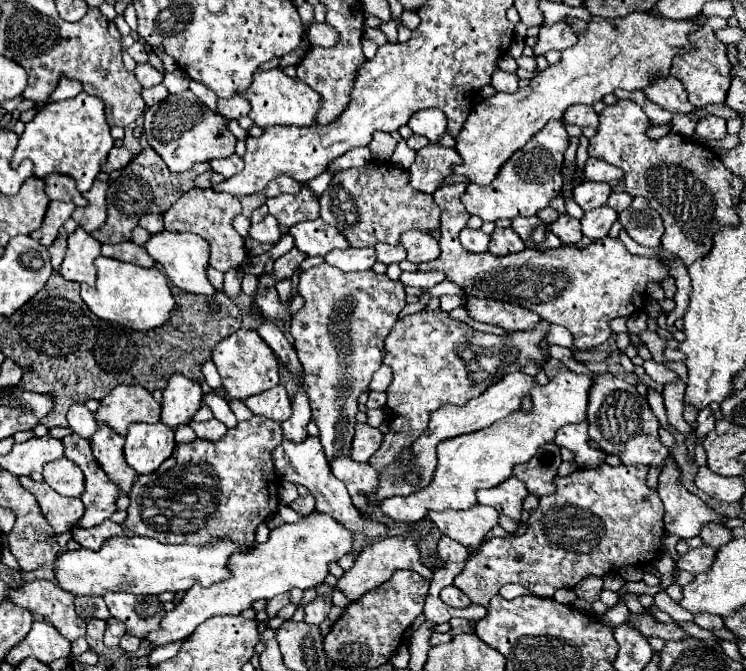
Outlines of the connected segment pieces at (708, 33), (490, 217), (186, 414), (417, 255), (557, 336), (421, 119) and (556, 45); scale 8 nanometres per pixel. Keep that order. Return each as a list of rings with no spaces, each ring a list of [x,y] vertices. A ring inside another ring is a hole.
[[[708,22],[702,26],[702,30],[692,34],[692,42],[696,44],[694,50],[688,50],[686,56],[678,58],[672,64],[670,74],[674,78],[678,78],[684,84],[684,90],[688,92],[688,100],[694,106],[708,106],[708,104],[724,104],[726,102],[726,94],[730,88],[730,62],[726,56],[726,48],[724,44],[720,44],[720,40],[716,40],[714,36],[714,24]]]
[[[550,120],[536,136],[528,140],[514,156],[510,156],[498,170],[496,178],[488,186],[470,184],[462,194],[462,202],[470,214],[480,216],[484,222],[496,222],[500,218],[536,216],[538,210],[548,208],[550,202],[562,192],[562,160],[568,148],[568,134],[562,120]]]
[[[174,374],[164,390],[160,422],[164,422],[170,428],[190,422],[196,410],[200,408],[200,400],[202,400],[200,384],[186,378],[184,374]]]
[[[422,230],[404,232],[400,238],[400,244],[406,248],[408,260],[414,264],[430,262],[430,260],[436,260],[440,256],[438,240],[432,234],[422,232]]]
[[[550,326],[550,330],[548,330],[548,342],[550,344],[560,344],[560,346],[574,348],[572,334],[566,328],[562,328],[562,326]]]
[[[426,108],[426,110],[414,112],[412,118],[410,118],[410,122],[408,122],[408,126],[412,128],[414,134],[422,134],[428,140],[436,142],[446,132],[446,116],[440,110]]]
[[[558,22],[550,28],[540,28],[538,44],[534,46],[534,56],[544,56],[550,50],[562,52],[564,48],[570,48],[572,44],[576,44],[576,40],[578,40],[576,34],[564,22]]]

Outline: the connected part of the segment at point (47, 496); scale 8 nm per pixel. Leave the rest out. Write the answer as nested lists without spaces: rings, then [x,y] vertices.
[[[20,476],[20,484],[36,496],[40,510],[56,534],[68,532],[84,514],[80,498],[66,498],[54,492],[46,482],[34,482],[28,476]]]

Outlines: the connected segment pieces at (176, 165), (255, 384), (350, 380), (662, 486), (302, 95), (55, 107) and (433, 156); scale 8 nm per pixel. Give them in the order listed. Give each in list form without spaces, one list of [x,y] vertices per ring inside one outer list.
[[[190,90],[182,92],[182,100],[168,98],[158,106],[150,106],[144,112],[144,134],[148,144],[164,158],[172,172],[184,172],[196,162],[208,162],[212,158],[226,158],[234,152],[236,138],[226,128],[226,118],[208,110]]]
[[[238,330],[220,340],[212,350],[212,362],[216,364],[222,384],[232,398],[248,398],[278,384],[278,360],[256,330]]]
[[[324,262],[302,272],[296,290],[304,296],[306,304],[300,310],[300,318],[292,318],[290,334],[304,368],[312,418],[320,428],[320,442],[332,474],[346,484],[352,504],[368,516],[378,506],[378,502],[368,498],[368,494],[378,490],[378,474],[370,464],[350,460],[348,452],[356,424],[358,396],[362,390],[368,390],[372,374],[382,366],[384,340],[406,306],[404,286],[374,270],[346,274]]]
[[[668,456],[664,462],[664,468],[658,478],[658,494],[666,508],[666,516],[664,516],[666,532],[678,538],[684,540],[694,538],[700,534],[700,528],[704,524],[727,519],[722,514],[714,512],[698,496],[694,496],[682,486],[682,472],[674,456]]]
[[[276,68],[256,72],[254,80],[252,80],[252,86],[244,96],[252,106],[248,116],[260,128],[270,128],[270,126],[314,126],[316,124],[316,114],[322,108],[322,98],[312,88],[308,88],[302,80],[288,78],[282,70],[276,70]]]
[[[80,92],[76,98],[44,106],[34,116],[34,120],[26,124],[26,130],[20,136],[18,148],[12,158],[12,168],[18,168],[20,160],[30,158],[34,162],[36,178],[44,178],[50,172],[68,174],[76,180],[78,190],[86,192],[96,180],[112,146],[114,138],[110,136],[110,126],[106,124],[102,100]]]
[[[428,144],[426,148],[418,150],[414,164],[408,168],[412,188],[432,194],[444,182],[444,178],[454,172],[452,168],[456,164],[462,164],[462,158],[454,148]]]

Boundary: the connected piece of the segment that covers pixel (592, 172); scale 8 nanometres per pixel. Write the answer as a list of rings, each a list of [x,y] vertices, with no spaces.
[[[588,158],[584,164],[584,178],[586,180],[596,180],[596,182],[614,182],[620,180],[624,176],[624,172],[620,172],[620,168],[608,164],[608,162],[598,162]]]

